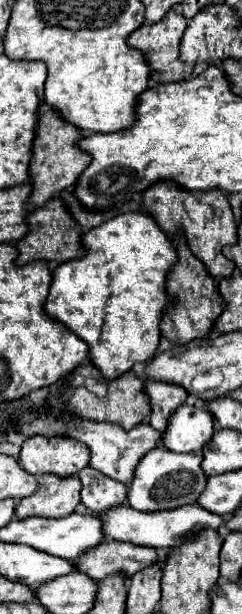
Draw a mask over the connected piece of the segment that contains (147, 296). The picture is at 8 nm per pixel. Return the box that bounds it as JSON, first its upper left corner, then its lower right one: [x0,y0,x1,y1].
[44,213,176,379]

